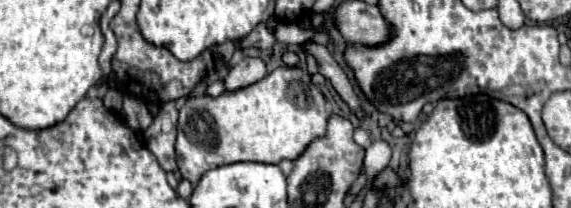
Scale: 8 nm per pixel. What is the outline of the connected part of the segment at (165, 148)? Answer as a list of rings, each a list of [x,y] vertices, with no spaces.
[[[184,98],[164,102],[162,108],[160,108],[160,114],[152,120],[148,130],[144,132],[146,148],[156,156],[158,164],[166,172],[178,170],[174,144],[176,144],[176,118],[178,118],[178,110],[182,106],[184,106]]]

